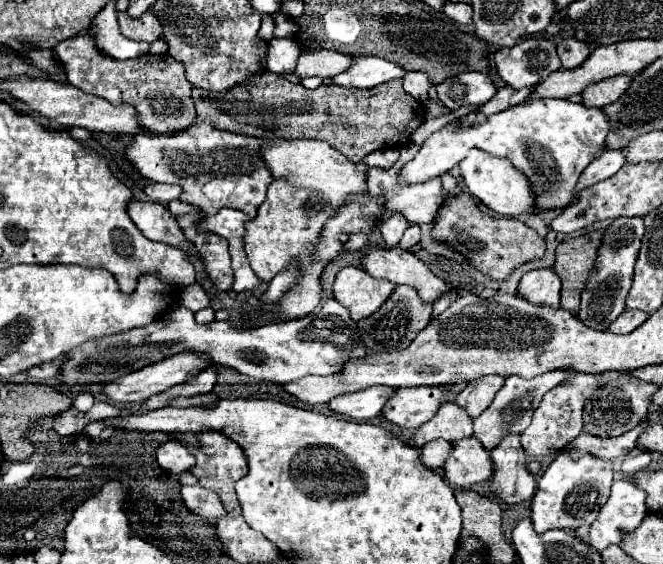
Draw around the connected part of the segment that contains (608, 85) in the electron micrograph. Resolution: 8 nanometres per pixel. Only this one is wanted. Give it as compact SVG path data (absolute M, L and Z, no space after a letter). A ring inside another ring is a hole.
M612 77L612 79L604 79L596 85L590 85L582 91L582 103L586 107L606 107L610 103L614 103L626 89L628 85L632 83L634 77Z

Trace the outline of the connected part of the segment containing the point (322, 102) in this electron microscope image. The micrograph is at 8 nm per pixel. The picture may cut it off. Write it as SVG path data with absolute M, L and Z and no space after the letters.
M266 71L260 79L252 79L248 87L234 87L232 91L224 91L224 95L212 95L212 91L192 91L192 99L196 103L198 121L210 121L214 127L232 133L254 135L260 139L314 139L326 141L336 151L344 153L350 161L360 163L364 155L384 149L384 147L406 147L410 143L412 133L424 123L420 117L420 103L406 95L402 89L402 79L394 79L384 85L376 85L372 89L346 89L340 85L322 85L318 89L306 89L304 85L292 85L284 75L272 75Z

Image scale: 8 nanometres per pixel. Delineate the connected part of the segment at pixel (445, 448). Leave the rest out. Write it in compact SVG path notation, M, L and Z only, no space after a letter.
M434 439L434 441L428 441L426 445L420 447L420 463L428 469L438 469L444 465L444 459L448 457L448 451L450 451L450 441L444 441L444 439Z

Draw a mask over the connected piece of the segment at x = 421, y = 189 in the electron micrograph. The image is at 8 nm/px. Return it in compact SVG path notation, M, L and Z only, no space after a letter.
M394 165L392 169L388 171L380 171L376 167L368 169L366 175L368 175L368 191L372 195L380 195L384 197L384 211L376 223L376 227L380 227L388 217L400 213L406 217L406 221L410 225L422 225L422 223L432 223L432 219L436 217L436 211L438 211L438 205L440 201L444 199L444 193L442 193L442 185L440 185L440 179L434 177L430 181L424 181L424 183L414 183L414 185L402 185L400 183L400 171L402 167Z

